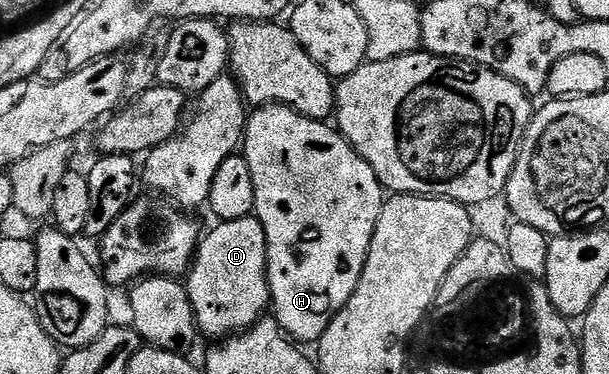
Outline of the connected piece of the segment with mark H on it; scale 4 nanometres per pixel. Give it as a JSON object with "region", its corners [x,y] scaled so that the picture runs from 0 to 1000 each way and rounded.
{"region":[[[458,278],[429,283],[409,302],[407,340],[401,345],[401,377],[397,382],[397,420],[404,428],[404,439],[411,439],[411,471],[417,481],[417,545],[420,548],[417,572],[433,602],[437,642],[440,644],[440,767],[447,783],[443,829],[455,866],[460,869],[460,880],[475,904],[493,920],[501,920],[499,914],[524,917],[535,877],[548,856],[548,845],[555,845],[555,834],[571,810],[575,791],[581,791],[604,693],[608,652],[614,642],[617,602],[627,578],[627,556],[634,537],[634,511],[624,495],[614,449],[608,449],[604,430],[567,374],[563,358],[553,353],[544,334],[539,340],[539,334],[537,324],[496,310],[486,294],[478,294],[475,283]]]}

